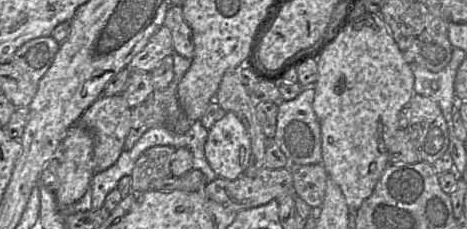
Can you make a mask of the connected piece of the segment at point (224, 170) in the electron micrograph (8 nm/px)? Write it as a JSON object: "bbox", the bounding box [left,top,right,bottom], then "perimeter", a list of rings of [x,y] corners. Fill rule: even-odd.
{"bbox":[204,111,251,180],"perimeter":[[[232,111],[209,129],[204,148],[205,157],[218,177],[235,180],[244,175],[251,157],[250,136]]]}

